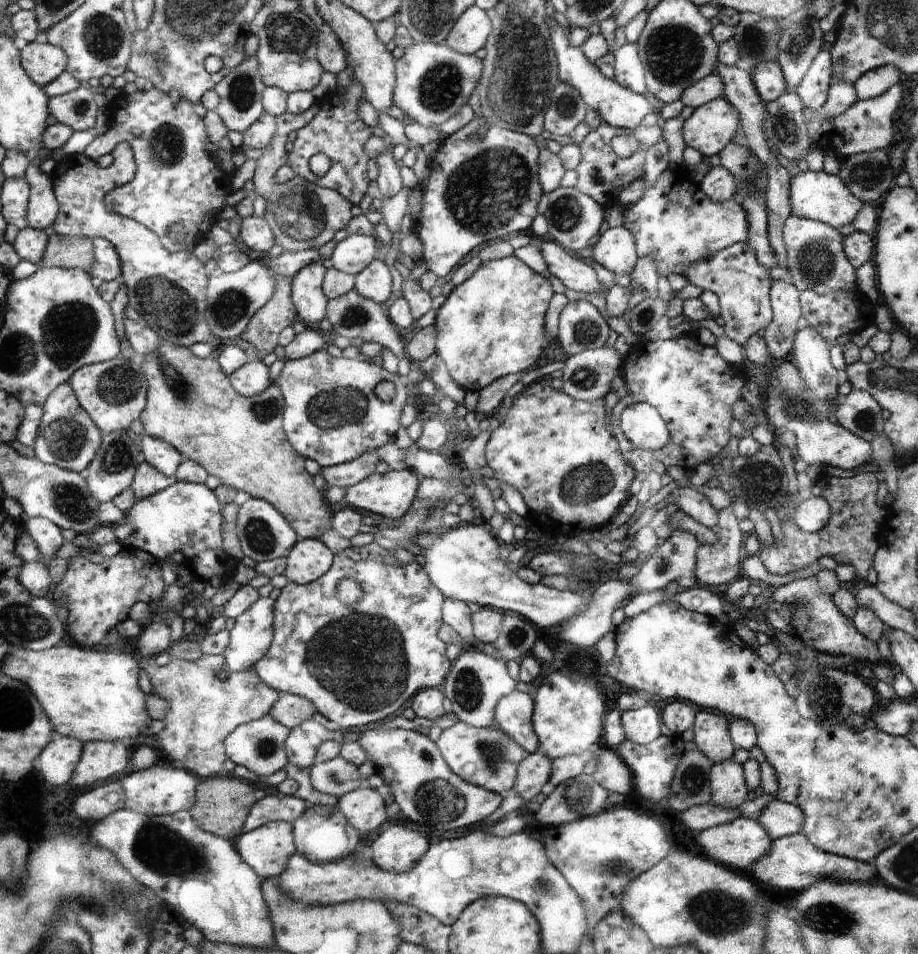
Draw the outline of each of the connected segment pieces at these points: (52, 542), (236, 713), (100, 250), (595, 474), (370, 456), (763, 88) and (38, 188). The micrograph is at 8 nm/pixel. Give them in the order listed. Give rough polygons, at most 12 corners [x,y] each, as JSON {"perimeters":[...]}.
{"perimeters":[[[48,518],[22,524],[50,560],[68,542],[63,529]],[[224,655],[157,666],[162,744],[202,778],[227,774],[229,735],[282,696]],[[103,237],[95,239],[97,282],[123,279],[117,247]],[[550,377],[514,398],[487,466],[544,536],[604,528],[636,472],[604,399]],[[377,450],[324,468],[326,488],[350,489],[375,473]],[[777,61],[760,64],[751,77],[765,103],[787,91]],[[45,148],[31,162],[29,224],[42,231],[61,214],[53,178],[40,168],[52,158]]]}

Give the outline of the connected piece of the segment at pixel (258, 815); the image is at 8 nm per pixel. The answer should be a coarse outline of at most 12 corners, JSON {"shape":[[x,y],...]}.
{"shape":[[266,796],[250,812],[245,832],[270,822],[295,822],[310,804],[297,796]]}

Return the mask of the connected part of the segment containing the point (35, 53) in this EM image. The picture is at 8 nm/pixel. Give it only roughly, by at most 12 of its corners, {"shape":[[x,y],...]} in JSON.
{"shape":[[28,43],[26,72],[44,88],[69,70],[69,55],[54,44]]}

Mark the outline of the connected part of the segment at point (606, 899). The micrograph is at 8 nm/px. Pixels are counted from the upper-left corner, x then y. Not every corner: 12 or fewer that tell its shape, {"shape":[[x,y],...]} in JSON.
{"shape":[[620,806],[542,842],[588,912],[590,936],[627,884],[670,850]]}

